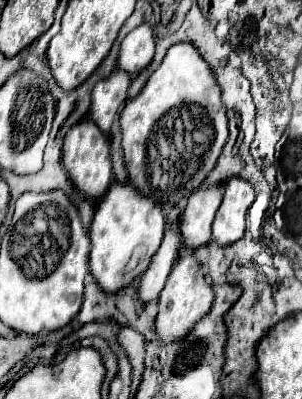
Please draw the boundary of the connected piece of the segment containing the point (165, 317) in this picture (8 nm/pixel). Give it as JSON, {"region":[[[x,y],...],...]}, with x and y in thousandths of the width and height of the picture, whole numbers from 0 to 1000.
{"region":[[[613,627],[573,662],[573,677],[546,707],[546,722],[526,737],[526,787],[513,802],[520,837],[533,852],[566,857],[606,847],[619,832],[639,827],[646,807],[699,772],[705,757],[705,717],[685,707],[672,667],[639,642],[639,627]]]}

